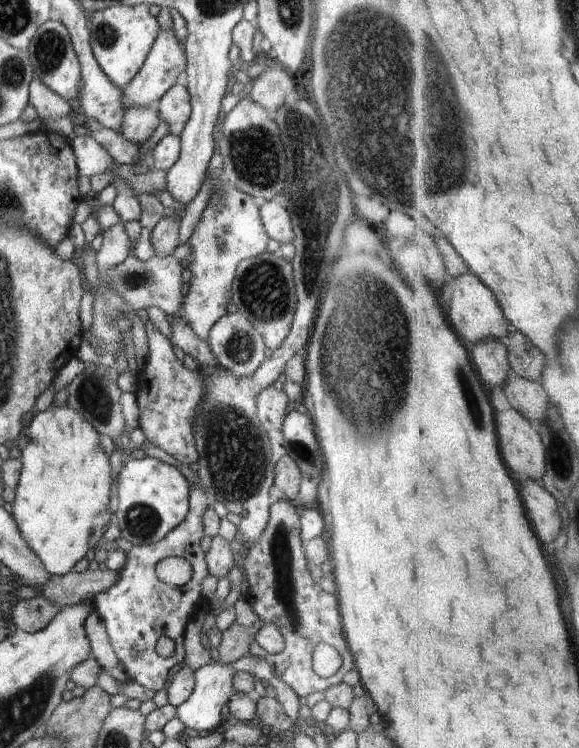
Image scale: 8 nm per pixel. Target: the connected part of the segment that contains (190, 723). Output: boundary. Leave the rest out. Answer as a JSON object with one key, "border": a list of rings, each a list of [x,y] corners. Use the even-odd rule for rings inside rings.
{"border":[[[217,659],[212,663],[205,664],[194,671],[195,685],[188,700],[177,707],[176,718],[185,727],[192,728],[196,732],[210,732],[215,729],[222,720],[222,708],[227,704],[229,698],[235,692],[233,688],[233,676],[236,671],[232,664],[218,662]]]}

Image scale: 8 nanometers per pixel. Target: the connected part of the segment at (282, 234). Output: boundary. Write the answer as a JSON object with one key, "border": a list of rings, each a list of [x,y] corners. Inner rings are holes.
{"border":[[[262,201],[259,205],[261,221],[269,238],[277,240],[280,244],[294,242],[294,232],[288,212],[276,202]]]}

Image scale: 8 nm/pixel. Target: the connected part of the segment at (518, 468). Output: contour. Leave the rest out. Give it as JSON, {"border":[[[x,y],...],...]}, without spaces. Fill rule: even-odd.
{"border":[[[514,407],[498,413],[497,423],[500,425],[500,442],[504,458],[508,460],[512,472],[524,474],[524,478],[542,483],[547,473],[547,449],[537,424]]]}

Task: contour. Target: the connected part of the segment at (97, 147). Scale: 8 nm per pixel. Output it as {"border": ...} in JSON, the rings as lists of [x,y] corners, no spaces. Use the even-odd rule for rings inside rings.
{"border":[[[76,136],[71,141],[71,147],[76,155],[76,164],[79,176],[92,176],[112,170],[114,159],[101,144],[94,141],[93,136]]]}

